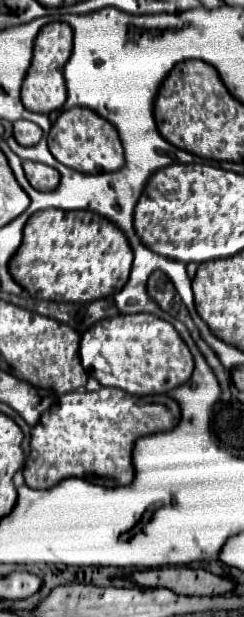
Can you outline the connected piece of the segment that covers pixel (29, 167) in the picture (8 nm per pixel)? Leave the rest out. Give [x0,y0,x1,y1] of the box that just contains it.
[22,160,60,192]

